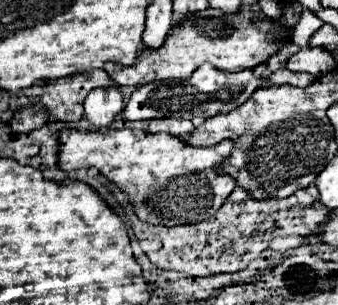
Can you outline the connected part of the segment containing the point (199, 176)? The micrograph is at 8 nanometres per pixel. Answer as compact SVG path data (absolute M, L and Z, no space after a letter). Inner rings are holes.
M61 130L61 168L75 170L75 168L91 168L95 166L103 176L115 182L133 202L137 216L149 224L189 224L201 222L217 214L223 206L227 196L235 190L237 182L229 174L221 174L217 168L223 164L233 150L233 140L223 140L209 148L199 148L187 144L179 136L169 134L147 134L143 130L111 130L109 134L99 132L83 132L83 130Z

